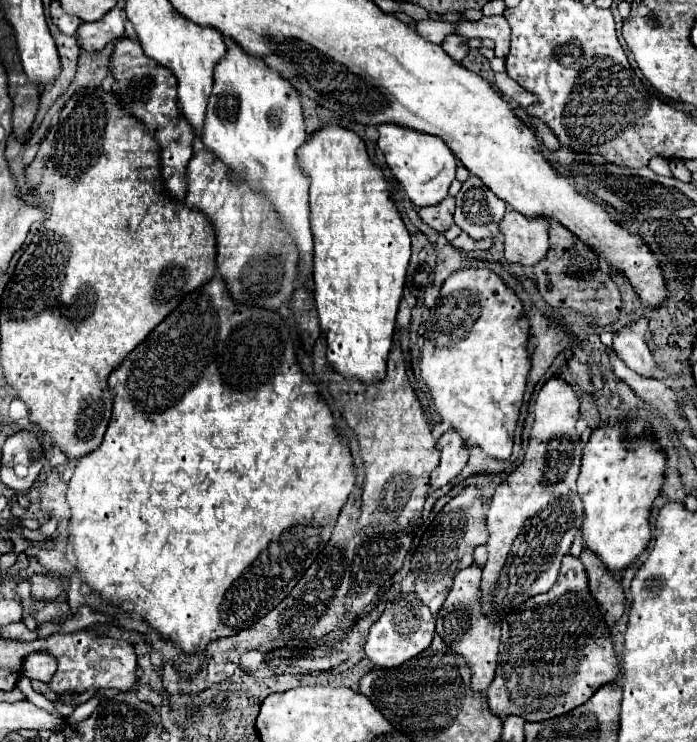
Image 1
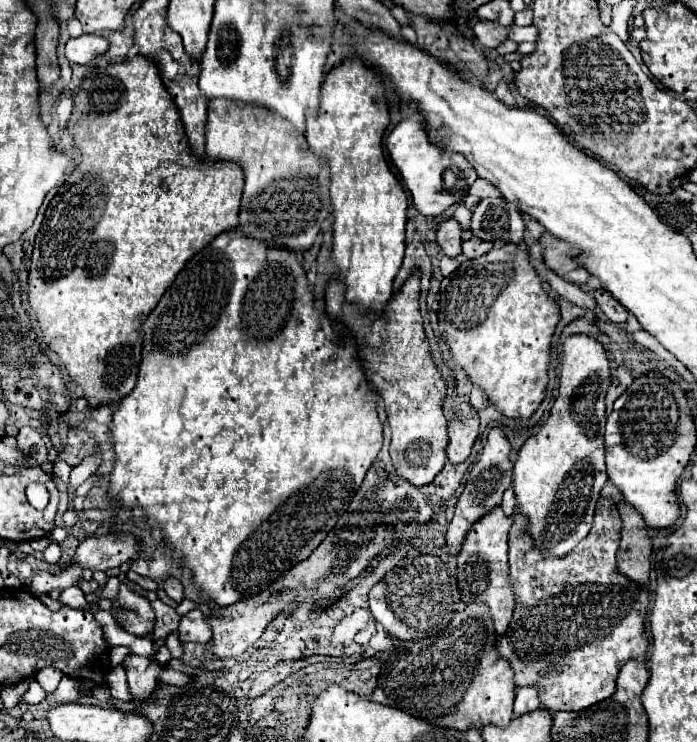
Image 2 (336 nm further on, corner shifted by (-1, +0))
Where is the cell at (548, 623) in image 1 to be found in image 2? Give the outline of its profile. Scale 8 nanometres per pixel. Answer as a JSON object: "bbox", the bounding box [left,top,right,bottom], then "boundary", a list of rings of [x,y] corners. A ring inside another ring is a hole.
{"bbox":[498,498,650,712],"boundary":[[[606,498],[598,500],[590,534],[566,558],[542,558],[542,554],[538,550],[534,550],[534,546],[530,546],[530,538],[526,538],[526,534],[522,534],[522,514],[514,514],[514,524],[512,524],[512,530],[510,530],[508,560],[510,560],[510,584],[512,584],[512,592],[514,592],[514,598],[516,598],[516,606],[514,606],[514,614],[512,614],[510,624],[508,624],[508,630],[498,642],[498,652],[504,660],[510,662],[510,666],[514,670],[514,684],[518,688],[522,688],[522,686],[536,686],[538,688],[542,710],[552,710],[552,712],[554,710],[566,710],[566,712],[584,710],[584,708],[588,708],[596,702],[602,702],[602,700],[610,698],[614,694],[616,676],[620,672],[620,666],[624,666],[624,662],[628,662],[632,658],[642,658],[648,652],[648,640],[646,640],[646,634],[644,634],[644,616],[646,616],[650,596],[648,596],[648,590],[644,586],[638,586],[638,584],[630,582],[626,576],[618,574],[618,568],[616,568],[618,542],[620,542],[620,518],[618,518],[618,512],[616,512],[616,504],[606,500]]]}

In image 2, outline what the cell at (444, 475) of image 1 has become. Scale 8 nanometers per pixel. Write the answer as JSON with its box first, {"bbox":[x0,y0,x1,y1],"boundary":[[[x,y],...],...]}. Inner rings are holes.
{"bbox":[444,396,478,464],"boundary":[[[452,396],[444,402],[444,416],[448,420],[448,458],[460,464],[468,458],[470,448],[478,436],[478,414],[468,402],[468,396]]]}

